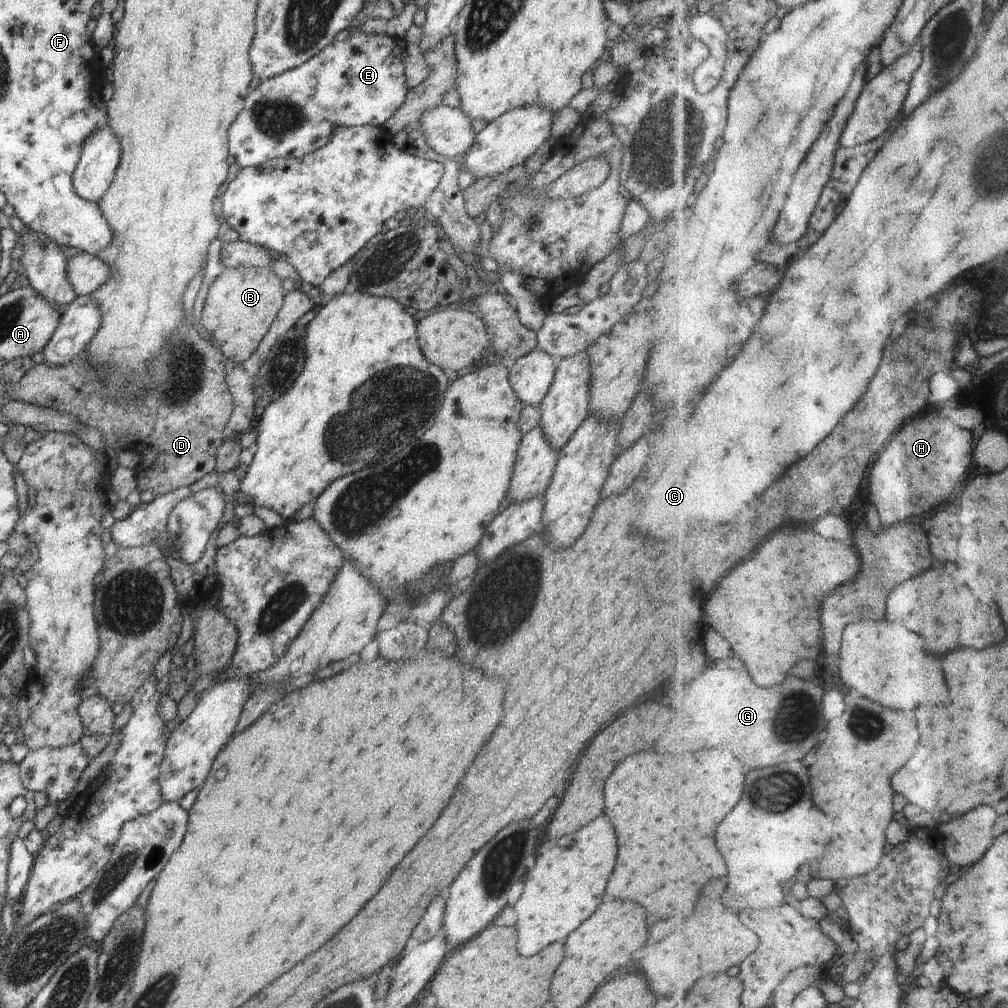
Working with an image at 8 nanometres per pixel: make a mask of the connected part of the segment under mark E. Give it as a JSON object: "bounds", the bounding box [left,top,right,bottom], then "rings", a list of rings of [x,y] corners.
{"bounds":[228,30,409,168],"rings":[[[353,30],[345,40],[332,41],[299,67],[261,81],[245,98],[244,106],[228,127],[229,153],[242,168],[257,167],[270,159],[300,158],[314,152],[328,144],[333,130],[338,127],[382,126],[402,106],[409,91],[400,58],[406,47],[405,39]]]}

